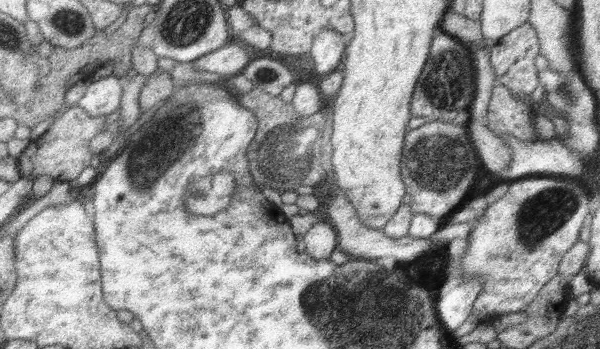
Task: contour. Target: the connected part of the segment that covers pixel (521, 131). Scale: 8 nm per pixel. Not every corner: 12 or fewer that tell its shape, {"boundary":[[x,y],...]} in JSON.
{"boundary":[[503,84],[491,90],[487,130],[535,142],[535,112]]}

